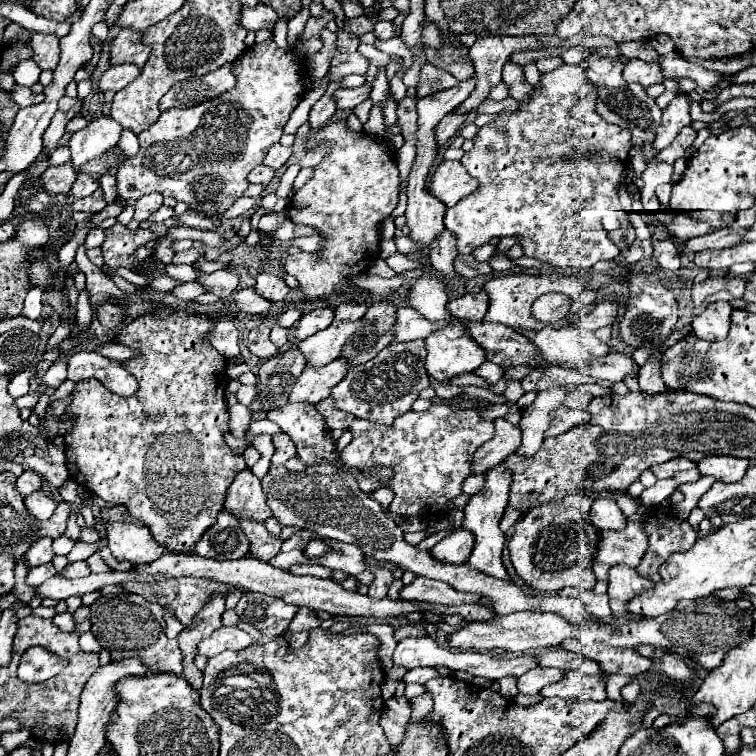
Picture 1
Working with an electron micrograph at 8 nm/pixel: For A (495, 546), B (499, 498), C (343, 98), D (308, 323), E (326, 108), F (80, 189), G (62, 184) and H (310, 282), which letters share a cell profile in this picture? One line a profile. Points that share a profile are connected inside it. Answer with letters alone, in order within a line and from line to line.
A B
C
D
E
F
G
H

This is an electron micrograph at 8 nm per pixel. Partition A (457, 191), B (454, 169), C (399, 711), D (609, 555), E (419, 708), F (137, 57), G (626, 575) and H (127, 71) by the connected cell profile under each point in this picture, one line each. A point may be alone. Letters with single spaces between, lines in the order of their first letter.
A B
C
D
E
F
G
H

